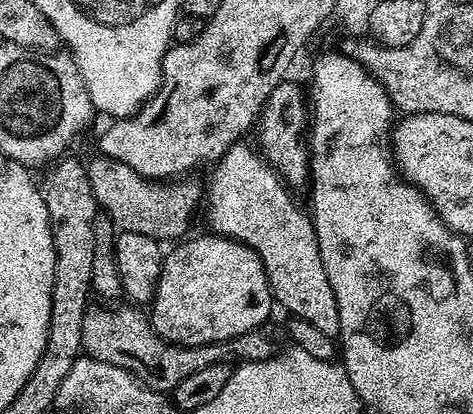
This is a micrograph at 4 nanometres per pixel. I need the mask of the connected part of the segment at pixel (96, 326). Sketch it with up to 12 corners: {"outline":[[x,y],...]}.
{"outline":[[93,307],[80,342],[151,392],[175,393],[213,363],[212,346],[173,344],[139,307]]}

